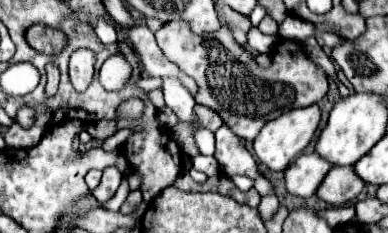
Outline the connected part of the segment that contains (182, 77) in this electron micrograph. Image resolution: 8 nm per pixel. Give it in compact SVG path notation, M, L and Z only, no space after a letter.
M142 26L142 34L132 34L130 30L130 36L128 36L130 44L134 46L136 54L140 56L140 60L144 62L144 70L150 74L150 76L174 76L180 80L180 84L192 94L196 96L196 82L190 80L186 74L182 74L178 70L178 66L174 66L170 60L166 60L166 56L162 54L162 50L158 48L156 40L154 40L154 34L150 28Z

